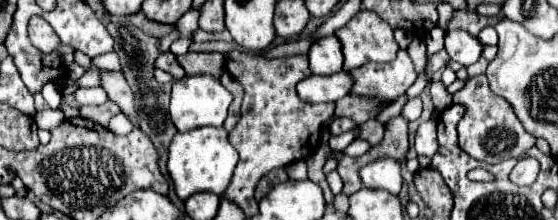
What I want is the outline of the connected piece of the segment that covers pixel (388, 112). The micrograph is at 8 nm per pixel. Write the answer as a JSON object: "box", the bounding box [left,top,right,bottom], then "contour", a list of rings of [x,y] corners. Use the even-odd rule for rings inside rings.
{"box":[376,94,407,124],"contour":[[[406,94],[397,98],[393,103],[388,104],[376,117],[382,124],[386,124],[390,119],[400,115],[403,106],[407,103]]]}

